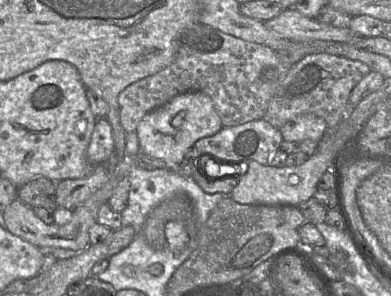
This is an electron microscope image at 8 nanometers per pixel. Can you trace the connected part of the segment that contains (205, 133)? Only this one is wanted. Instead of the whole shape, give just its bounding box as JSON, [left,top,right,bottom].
[136,92,222,165]

